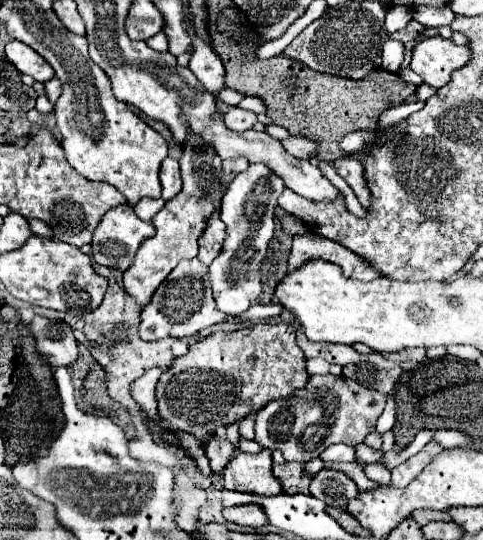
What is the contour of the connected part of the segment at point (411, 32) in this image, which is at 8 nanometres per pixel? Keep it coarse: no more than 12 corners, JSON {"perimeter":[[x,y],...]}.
{"perimeter":[[412,19],[404,29],[390,33],[400,43],[416,41],[424,25]]}

